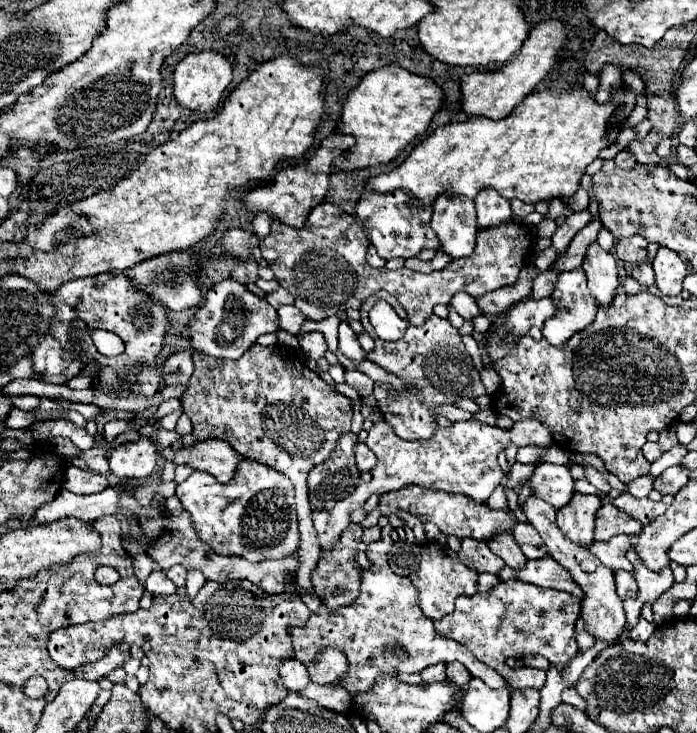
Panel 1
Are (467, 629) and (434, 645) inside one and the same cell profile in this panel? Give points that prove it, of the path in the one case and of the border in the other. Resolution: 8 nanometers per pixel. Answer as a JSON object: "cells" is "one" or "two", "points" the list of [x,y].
{"cells":"two","points":[[433,619],[434,628],[439,635],[444,635],[444,638],[451,638],[466,646],[481,663],[496,669],[496,672],[500,673]]}

